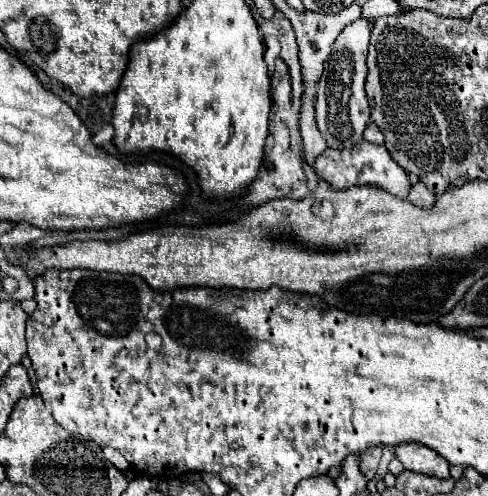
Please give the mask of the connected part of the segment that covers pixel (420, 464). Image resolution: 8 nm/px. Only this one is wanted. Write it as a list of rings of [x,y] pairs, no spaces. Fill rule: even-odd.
[[[402,442],[396,446],[396,456],[406,470],[430,474],[436,478],[450,476],[448,462],[444,462],[440,454],[434,454],[434,450],[428,450],[428,446],[420,446],[420,442]]]

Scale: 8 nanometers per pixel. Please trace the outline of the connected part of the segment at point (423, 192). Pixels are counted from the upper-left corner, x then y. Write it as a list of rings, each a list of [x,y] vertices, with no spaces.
[[[418,182],[418,184],[412,186],[408,200],[412,204],[420,206],[420,208],[432,208],[434,206],[434,194],[426,186],[422,186],[422,182]]]

